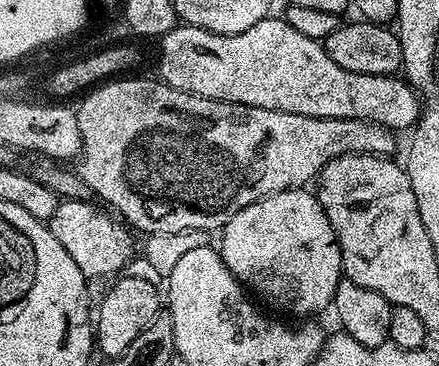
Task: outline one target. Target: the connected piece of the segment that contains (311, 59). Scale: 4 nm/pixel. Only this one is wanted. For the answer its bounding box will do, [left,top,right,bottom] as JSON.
[158,19,421,130]

